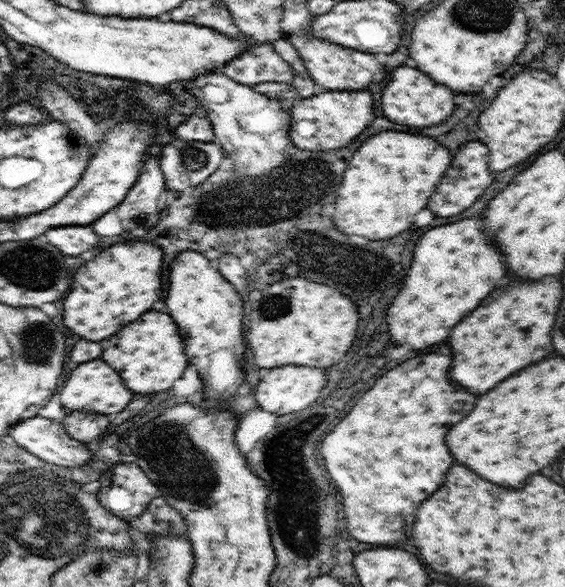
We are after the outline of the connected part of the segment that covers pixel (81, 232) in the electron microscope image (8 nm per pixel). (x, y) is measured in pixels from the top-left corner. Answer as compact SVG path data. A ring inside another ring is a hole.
M91 225L52 227L46 237L65 256L79 256L96 246L99 239Z

